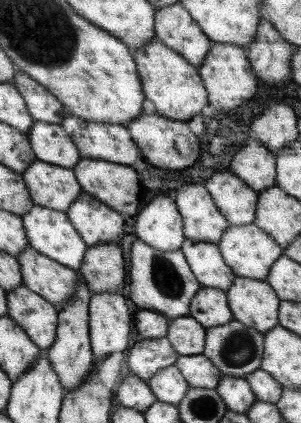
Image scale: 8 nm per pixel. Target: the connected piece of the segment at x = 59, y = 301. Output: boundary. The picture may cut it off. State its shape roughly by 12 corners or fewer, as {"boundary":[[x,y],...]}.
{"boundary":[[27,246],[17,257],[22,285],[63,308],[78,275]]}

